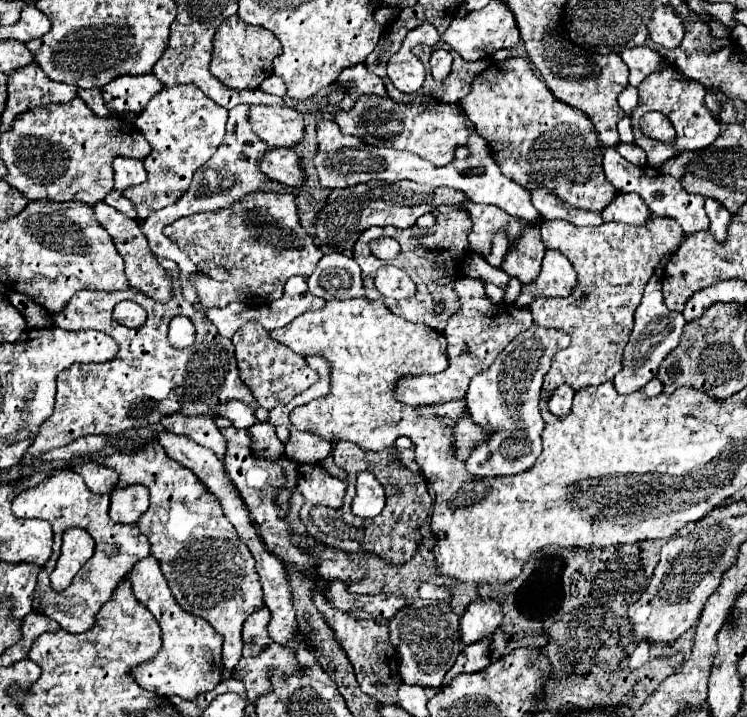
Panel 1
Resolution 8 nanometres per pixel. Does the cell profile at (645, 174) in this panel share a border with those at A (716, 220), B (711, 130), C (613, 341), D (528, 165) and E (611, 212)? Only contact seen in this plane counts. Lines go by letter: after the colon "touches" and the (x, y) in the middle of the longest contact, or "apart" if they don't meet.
A: touches (706, 213)
B: touches (651, 166)
C: touches (675, 221)
D: touches (605, 174)
E: touches (641, 197)

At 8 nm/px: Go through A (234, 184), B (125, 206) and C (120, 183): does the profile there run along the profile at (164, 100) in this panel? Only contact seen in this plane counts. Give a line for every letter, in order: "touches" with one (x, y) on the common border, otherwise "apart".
A: touches (201, 165)
B: touches (134, 205)
C: touches (142, 181)

